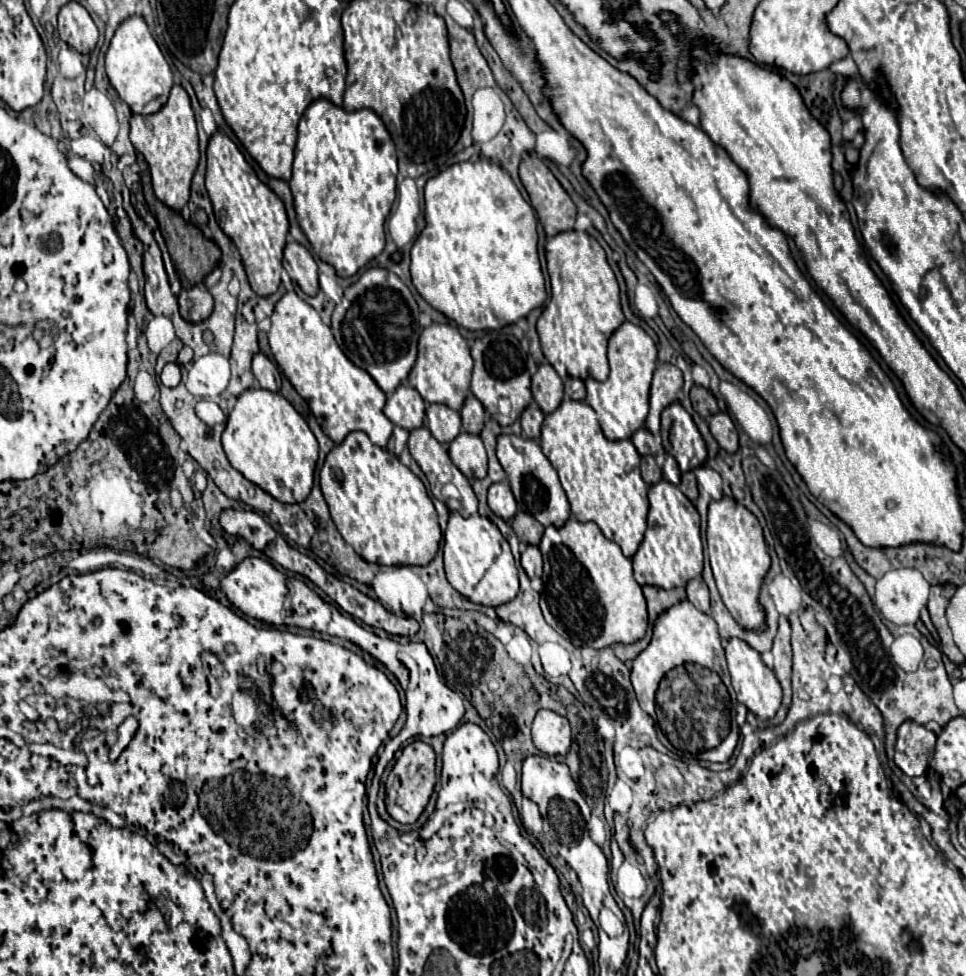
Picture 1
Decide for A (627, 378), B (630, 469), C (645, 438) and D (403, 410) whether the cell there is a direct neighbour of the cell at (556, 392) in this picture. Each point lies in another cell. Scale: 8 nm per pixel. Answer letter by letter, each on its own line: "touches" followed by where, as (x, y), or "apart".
A: apart
B: touches (557, 406)
C: apart
D: apart

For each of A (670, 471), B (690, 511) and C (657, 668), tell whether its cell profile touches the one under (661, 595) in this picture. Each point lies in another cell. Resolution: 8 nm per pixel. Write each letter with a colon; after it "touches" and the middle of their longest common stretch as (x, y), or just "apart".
A: apart
B: touches (662, 586)
C: touches (672, 606)

